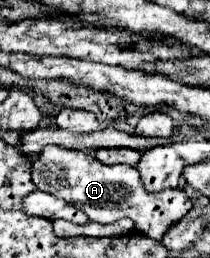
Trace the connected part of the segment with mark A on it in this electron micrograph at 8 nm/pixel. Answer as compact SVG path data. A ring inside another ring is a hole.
M55 145L45 147L43 153L33 161L31 177L39 191L65 199L67 203L81 209L91 221L115 223L127 217L135 223L135 227L143 235L155 241L161 241L165 231L191 211L191 199L183 189L165 189L163 193L149 193L143 185L137 167L131 165L109 167L97 161L93 155L61 149Z

